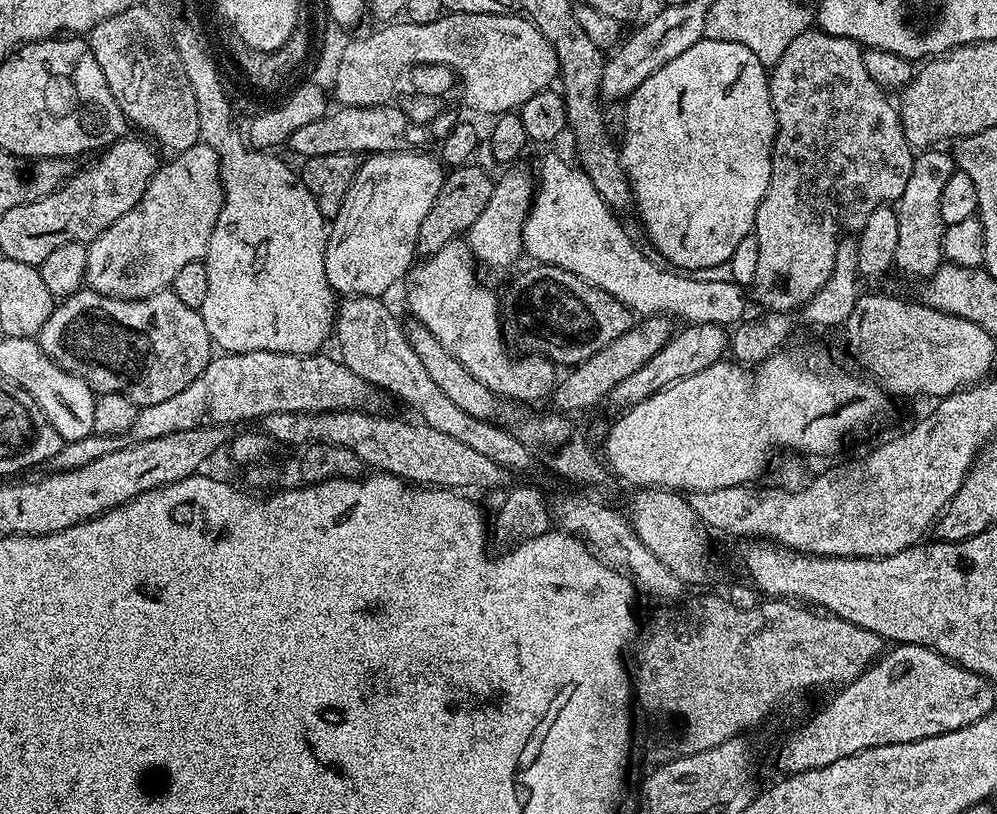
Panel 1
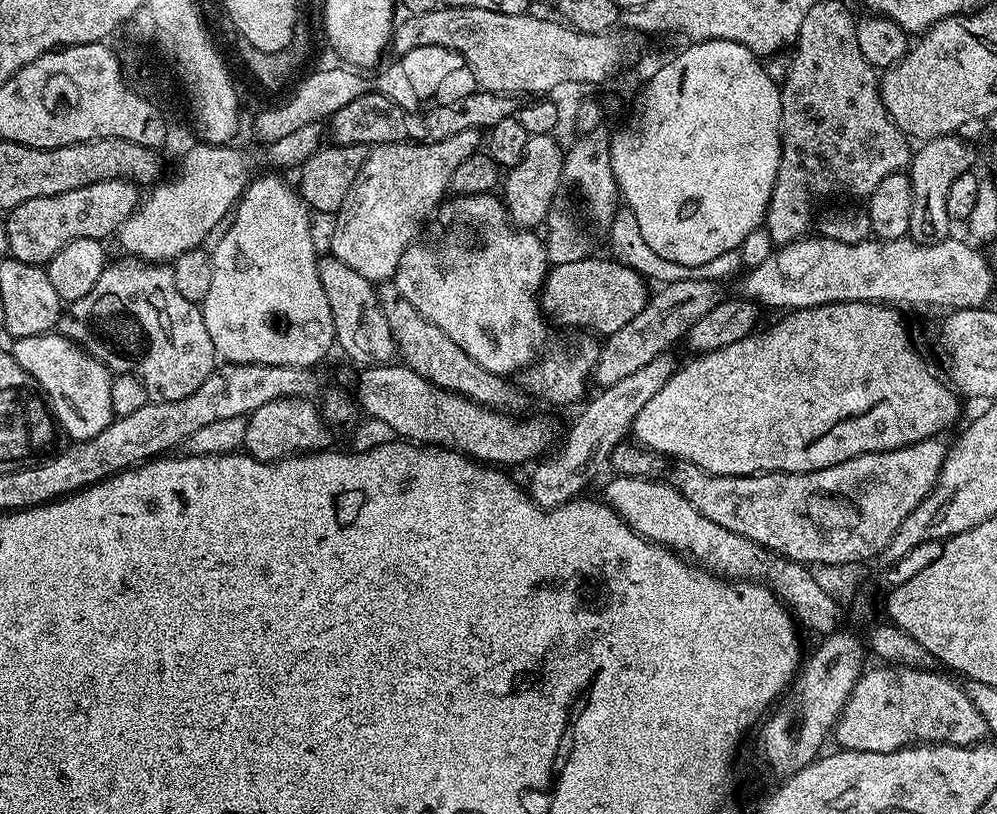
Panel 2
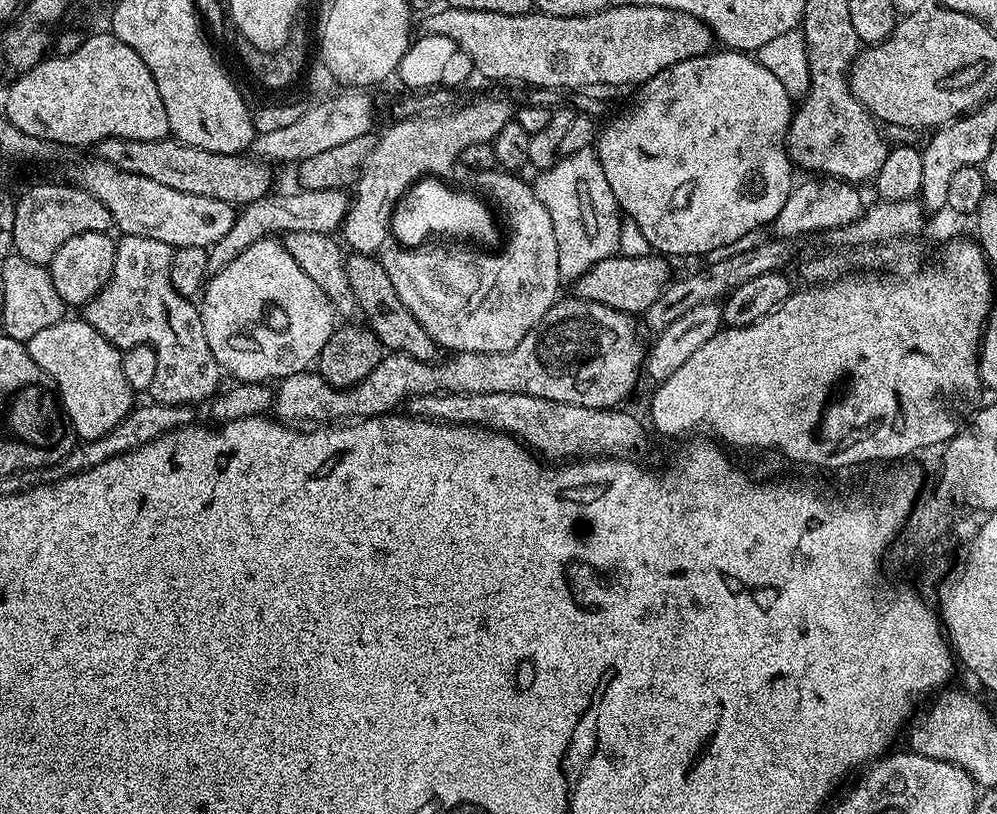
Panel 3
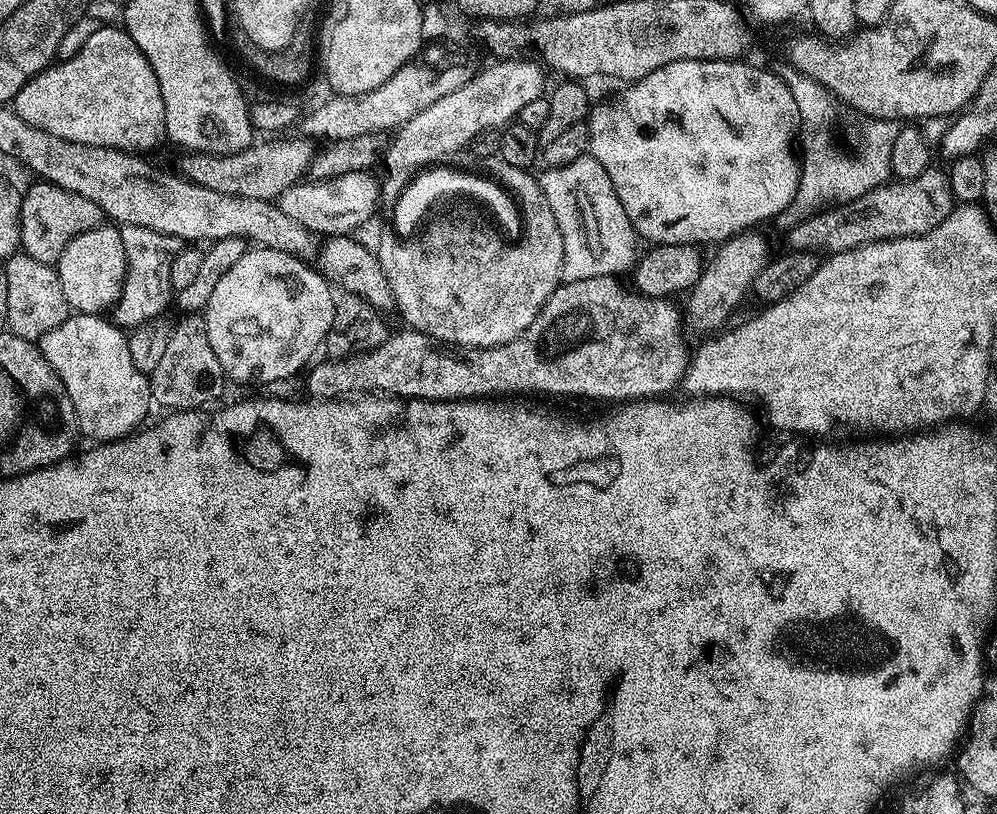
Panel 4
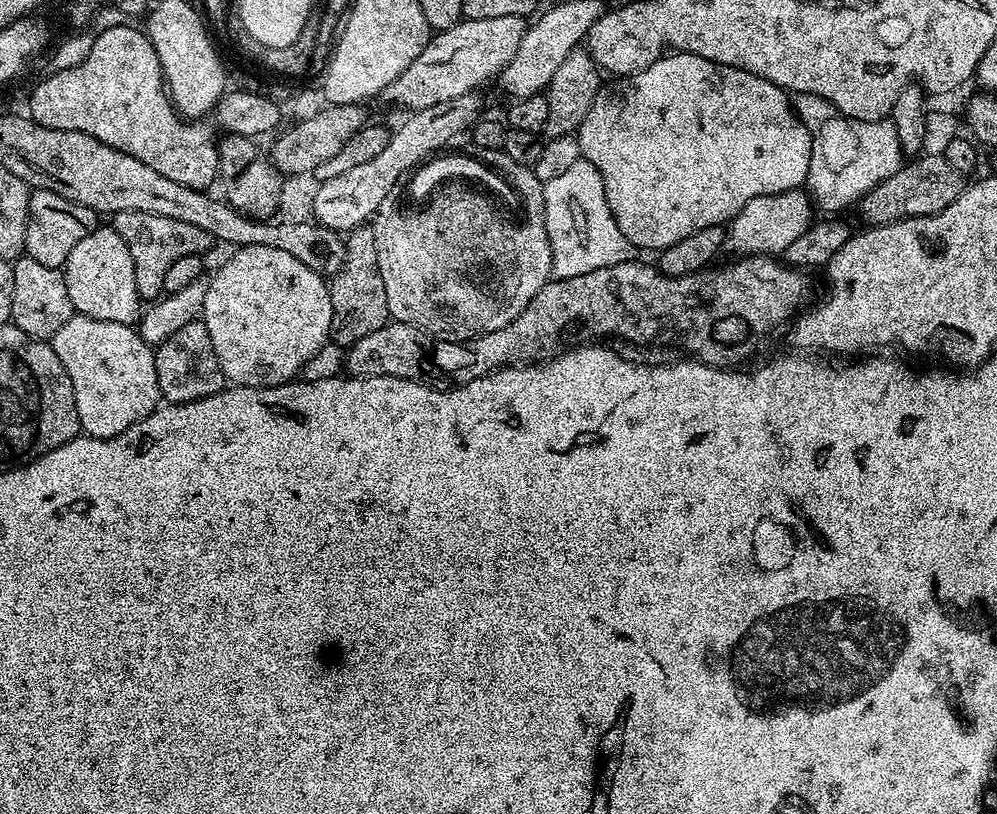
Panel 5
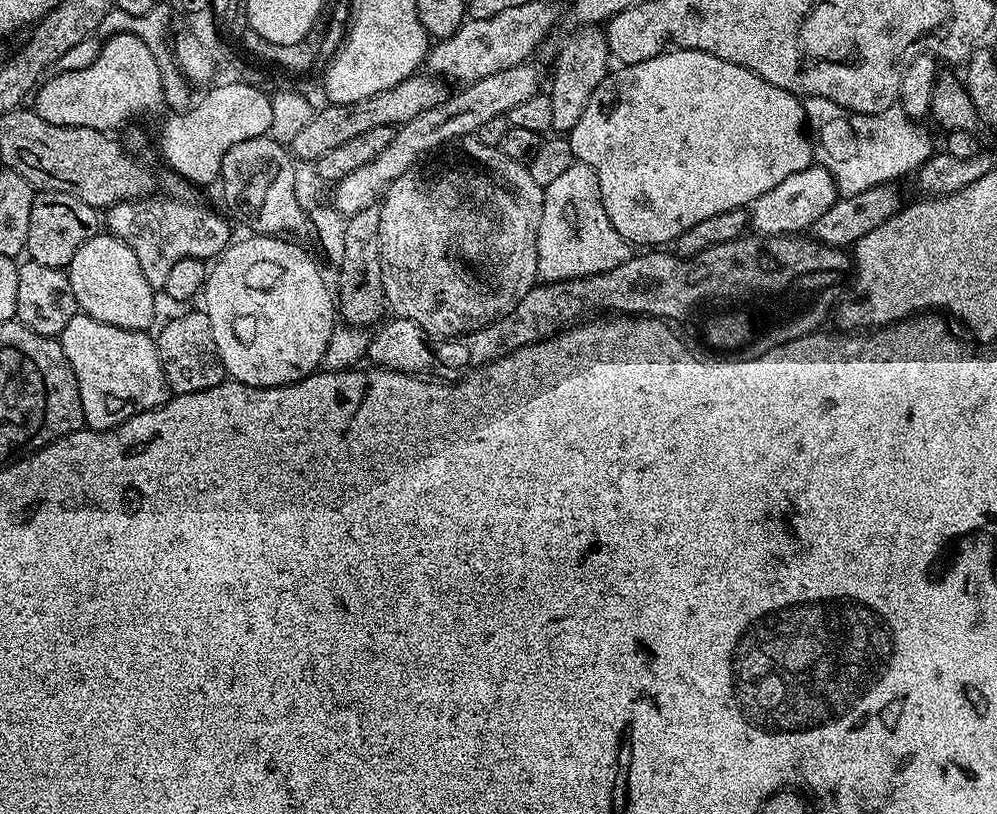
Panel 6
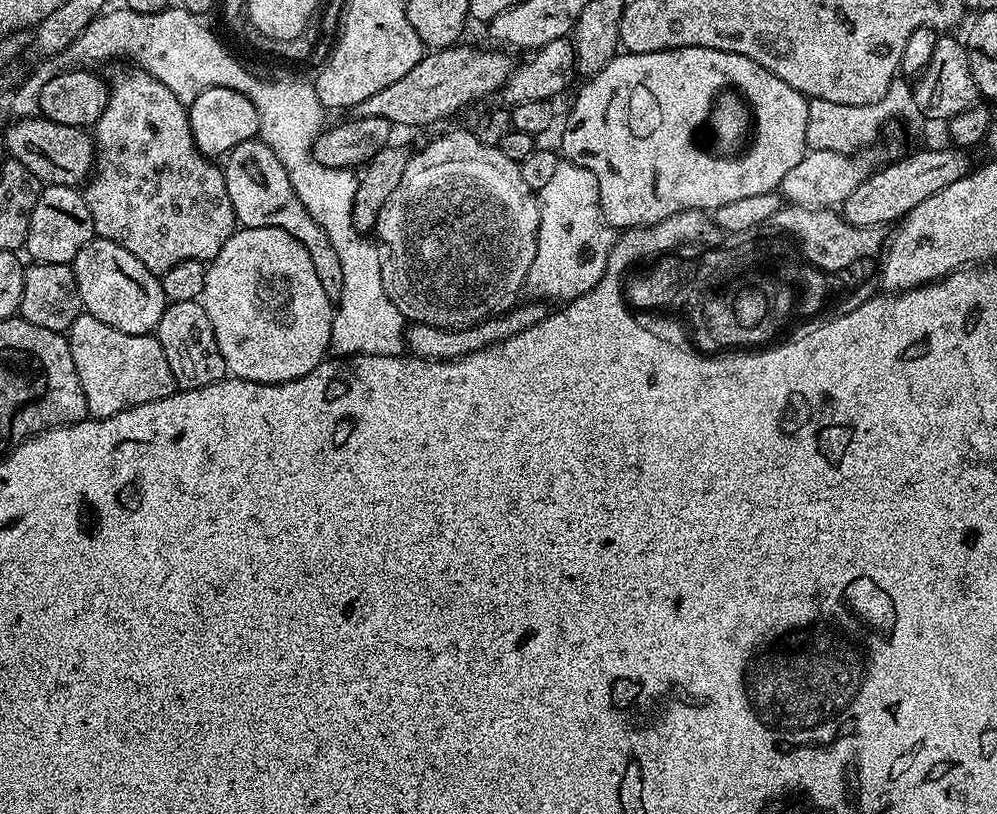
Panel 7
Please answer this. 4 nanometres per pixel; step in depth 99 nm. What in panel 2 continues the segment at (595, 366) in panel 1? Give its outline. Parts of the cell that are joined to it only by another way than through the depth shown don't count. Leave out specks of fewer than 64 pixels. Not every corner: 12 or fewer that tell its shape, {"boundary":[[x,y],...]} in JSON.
{"boundary":[[714,280],[657,287],[600,344],[594,380],[622,382],[722,299]]}

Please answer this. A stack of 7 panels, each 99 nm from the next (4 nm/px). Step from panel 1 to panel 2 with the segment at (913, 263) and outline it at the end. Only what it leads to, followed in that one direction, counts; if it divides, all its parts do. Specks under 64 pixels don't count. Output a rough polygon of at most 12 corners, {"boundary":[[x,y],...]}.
{"boundary":[[959,135],[923,141],[910,161],[908,236],[949,239],[946,194],[976,156]]}

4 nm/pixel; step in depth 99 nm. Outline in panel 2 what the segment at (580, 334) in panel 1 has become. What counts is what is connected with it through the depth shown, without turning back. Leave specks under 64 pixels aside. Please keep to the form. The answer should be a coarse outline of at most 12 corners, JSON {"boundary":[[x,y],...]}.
{"boundary":[[615,259],[552,264],[549,321],[607,338],[646,306],[649,285]]}

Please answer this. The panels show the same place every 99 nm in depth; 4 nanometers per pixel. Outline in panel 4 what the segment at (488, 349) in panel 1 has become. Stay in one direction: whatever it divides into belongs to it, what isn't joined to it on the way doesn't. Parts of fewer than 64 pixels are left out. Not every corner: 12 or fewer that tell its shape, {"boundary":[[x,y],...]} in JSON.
{"boundary":[[500,155],[514,234],[463,197],[380,236],[409,329],[463,350],[510,342],[560,287],[539,179]]}

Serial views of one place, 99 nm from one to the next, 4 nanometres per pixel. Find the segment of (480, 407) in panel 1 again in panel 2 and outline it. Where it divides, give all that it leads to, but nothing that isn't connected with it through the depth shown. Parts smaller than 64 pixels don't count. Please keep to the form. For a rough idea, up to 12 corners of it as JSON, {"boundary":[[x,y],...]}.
{"boundary":[[395,282],[376,288],[399,359],[435,388],[494,412],[530,397],[478,366]]}

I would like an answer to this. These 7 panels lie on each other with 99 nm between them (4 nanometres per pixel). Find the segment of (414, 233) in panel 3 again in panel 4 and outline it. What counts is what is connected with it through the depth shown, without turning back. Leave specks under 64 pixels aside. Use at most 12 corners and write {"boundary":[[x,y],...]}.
{"boundary":[[432,166],[393,201],[393,231],[413,235],[446,198],[472,197],[514,234],[523,219],[515,197],[487,175]]}

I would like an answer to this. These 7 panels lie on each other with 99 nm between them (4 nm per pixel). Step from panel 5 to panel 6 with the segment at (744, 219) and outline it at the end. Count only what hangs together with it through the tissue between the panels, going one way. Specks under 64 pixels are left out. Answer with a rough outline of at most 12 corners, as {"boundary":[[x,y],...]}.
{"boundary":[[826,169],[789,174],[750,206],[751,231],[803,233],[837,199]]}

